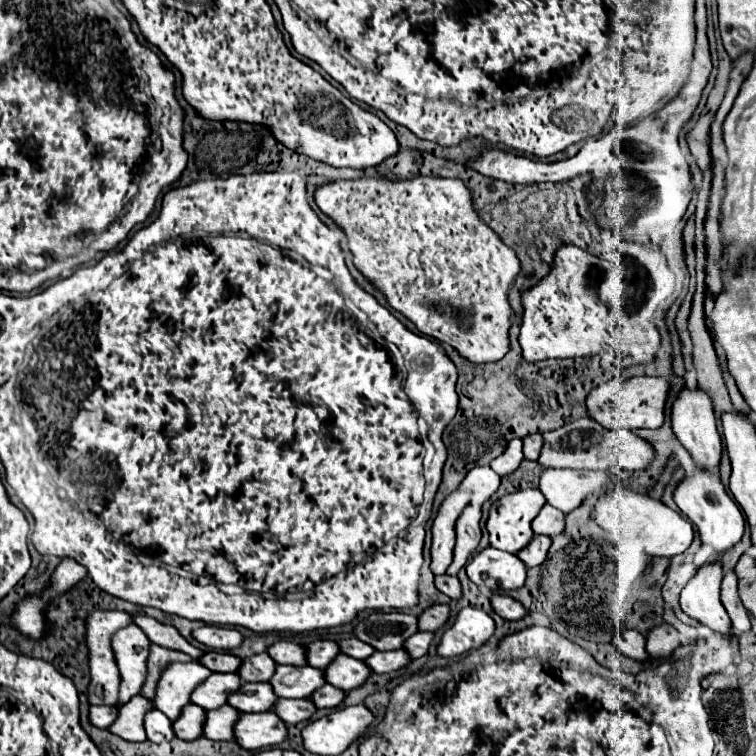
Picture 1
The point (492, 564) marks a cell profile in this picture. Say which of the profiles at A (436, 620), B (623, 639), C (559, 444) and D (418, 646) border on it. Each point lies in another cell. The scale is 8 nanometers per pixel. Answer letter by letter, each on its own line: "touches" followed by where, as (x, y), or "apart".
A: apart
B: apart
C: apart
D: apart

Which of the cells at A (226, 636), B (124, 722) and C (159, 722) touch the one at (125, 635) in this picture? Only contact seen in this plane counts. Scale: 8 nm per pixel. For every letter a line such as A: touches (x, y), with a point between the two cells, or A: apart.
A: apart
B: touches (130, 699)
C: apart

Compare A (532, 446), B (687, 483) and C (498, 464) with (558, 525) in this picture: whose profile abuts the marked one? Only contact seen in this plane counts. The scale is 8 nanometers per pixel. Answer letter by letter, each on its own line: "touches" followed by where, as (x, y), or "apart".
A: apart
B: apart
C: apart

